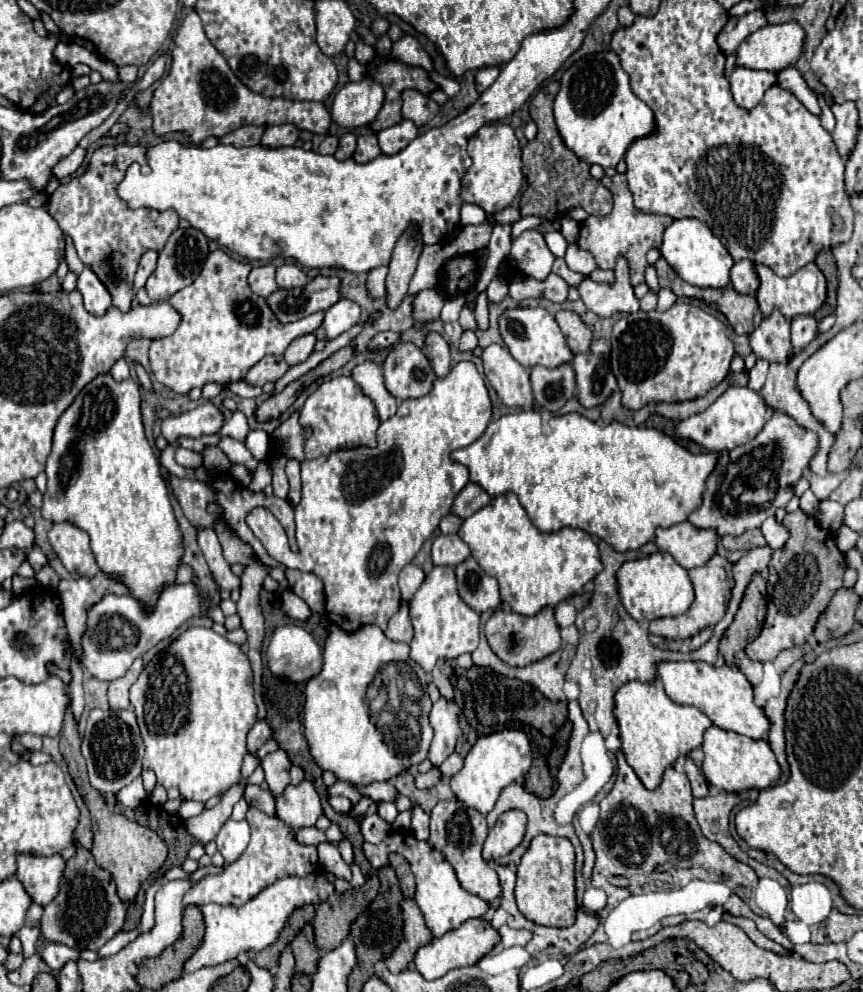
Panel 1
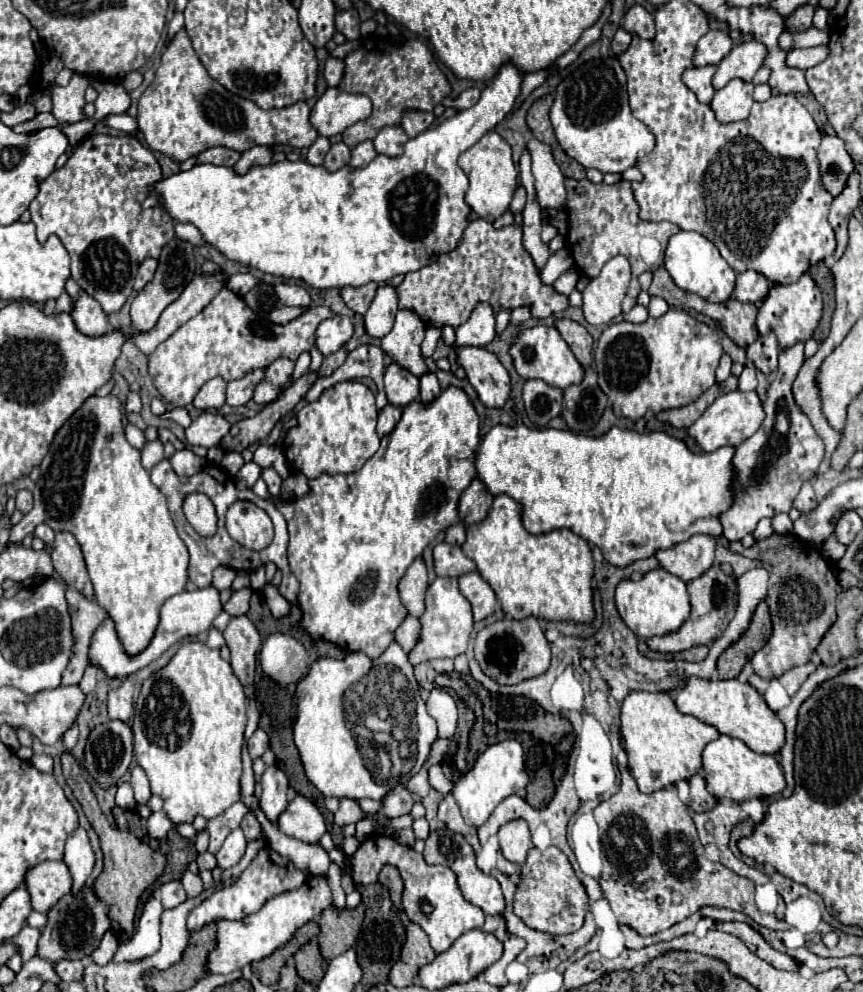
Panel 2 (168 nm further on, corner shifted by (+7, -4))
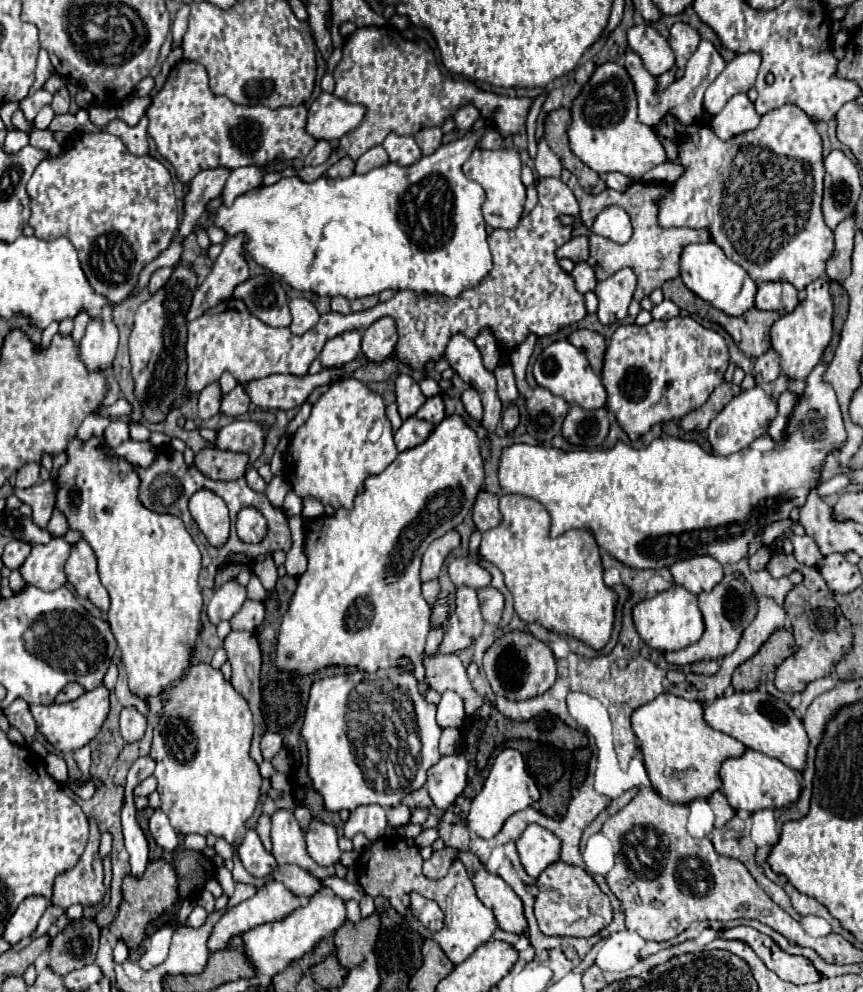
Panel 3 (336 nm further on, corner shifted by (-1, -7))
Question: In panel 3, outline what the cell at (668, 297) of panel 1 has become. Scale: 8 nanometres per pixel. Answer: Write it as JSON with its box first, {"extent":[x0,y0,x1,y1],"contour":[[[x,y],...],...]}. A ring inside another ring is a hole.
{"extent":[652,300,680,320],"contour":[[[664,300],[662,304],[652,308],[652,318],[654,320],[670,320],[670,318],[674,318],[678,314],[680,314],[680,308],[672,300]]]}

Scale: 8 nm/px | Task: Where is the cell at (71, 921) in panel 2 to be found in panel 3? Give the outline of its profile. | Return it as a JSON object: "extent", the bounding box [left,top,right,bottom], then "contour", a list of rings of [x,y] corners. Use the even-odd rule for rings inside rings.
{"extent":[48,918,100,976],"contour":[[[82,918],[70,924],[66,930],[58,932],[56,938],[50,944],[48,956],[50,956],[50,968],[66,976],[74,968],[82,968],[86,964],[92,964],[96,958],[100,940],[100,928],[94,920]]]}

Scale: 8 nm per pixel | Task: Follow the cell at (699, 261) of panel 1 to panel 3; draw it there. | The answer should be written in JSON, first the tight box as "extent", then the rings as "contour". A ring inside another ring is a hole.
{"extent":[680,242,758,316],"contour":[[[714,242],[686,246],[680,260],[680,276],[696,296],[710,302],[714,308],[722,310],[728,316],[742,316],[754,308],[754,296],[758,292],[756,282],[748,276],[748,272],[742,266],[732,262]]]}

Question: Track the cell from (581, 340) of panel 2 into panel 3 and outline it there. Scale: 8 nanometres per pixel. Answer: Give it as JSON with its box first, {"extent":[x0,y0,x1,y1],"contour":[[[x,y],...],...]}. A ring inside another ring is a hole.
{"extent":[568,330,606,376],"contour":[[[576,330],[576,332],[570,334],[568,340],[586,354],[594,374],[600,376],[602,362],[604,362],[604,352],[606,352],[604,336],[600,336],[598,332],[592,332],[592,330]]]}

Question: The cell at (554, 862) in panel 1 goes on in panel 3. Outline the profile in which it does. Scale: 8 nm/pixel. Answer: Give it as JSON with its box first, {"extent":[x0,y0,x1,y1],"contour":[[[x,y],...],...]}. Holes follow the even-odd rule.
{"extent":[534,862,612,936],"contour":[[[554,862],[538,876],[536,886],[540,894],[536,896],[534,914],[540,930],[548,936],[594,936],[612,922],[612,906],[608,896],[580,866]]]}

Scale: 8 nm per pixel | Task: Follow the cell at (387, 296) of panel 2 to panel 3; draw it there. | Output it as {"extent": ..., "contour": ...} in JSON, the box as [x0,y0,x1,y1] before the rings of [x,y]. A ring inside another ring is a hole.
{"extent":[362,318,398,364],"contour":[[[382,318],[378,322],[374,322],[370,328],[364,330],[362,334],[362,354],[376,364],[386,362],[396,346],[398,334],[394,328],[394,320],[392,318]]]}

